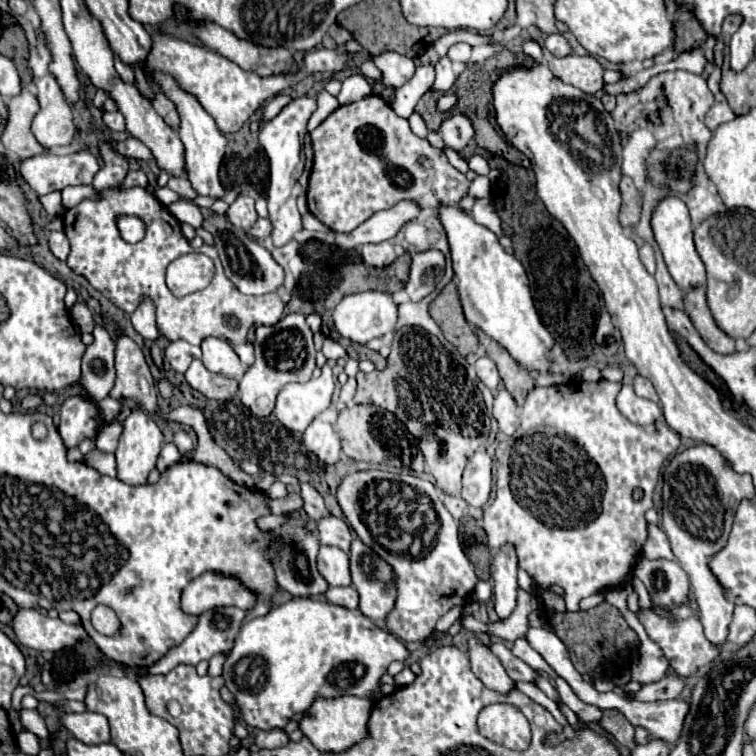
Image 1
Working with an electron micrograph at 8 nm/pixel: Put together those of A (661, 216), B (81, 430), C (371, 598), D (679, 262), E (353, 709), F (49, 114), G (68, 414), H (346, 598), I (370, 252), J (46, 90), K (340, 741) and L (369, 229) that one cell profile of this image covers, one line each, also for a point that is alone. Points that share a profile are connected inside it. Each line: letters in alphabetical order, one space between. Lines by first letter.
A D
B G
C
E K
F J
H
I
L

